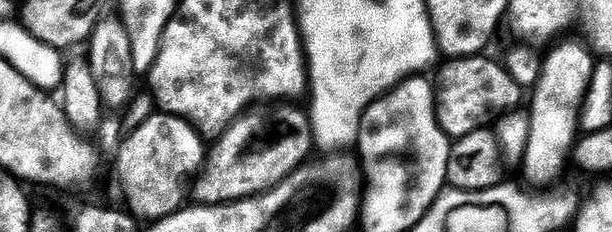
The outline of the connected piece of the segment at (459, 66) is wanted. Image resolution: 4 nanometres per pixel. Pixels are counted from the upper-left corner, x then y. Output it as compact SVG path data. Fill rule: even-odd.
M486 55L460 57L445 63L447 65L439 71L436 80L436 104L440 127L451 139L468 135L487 123L494 123L503 113L517 110L523 104L524 89L514 81L505 64L497 65Z

